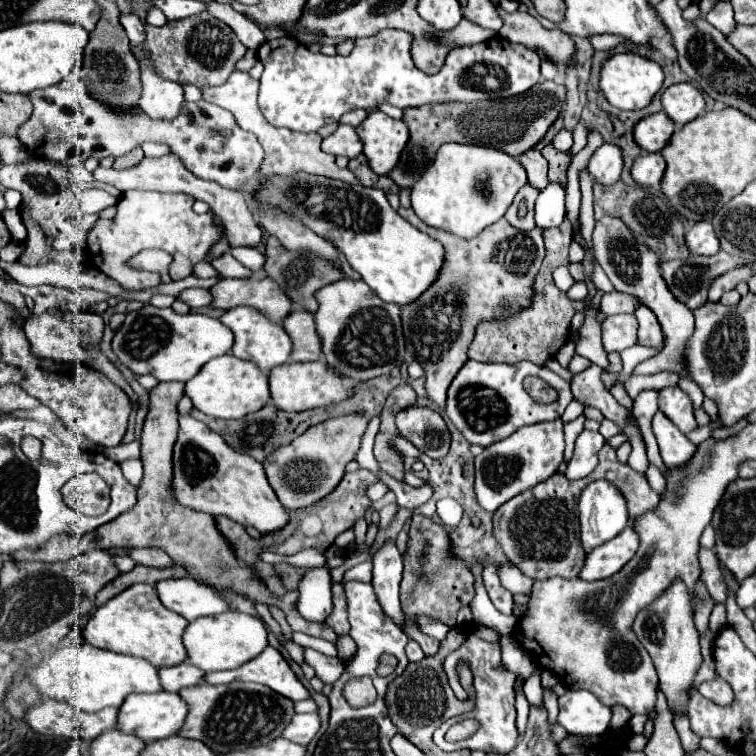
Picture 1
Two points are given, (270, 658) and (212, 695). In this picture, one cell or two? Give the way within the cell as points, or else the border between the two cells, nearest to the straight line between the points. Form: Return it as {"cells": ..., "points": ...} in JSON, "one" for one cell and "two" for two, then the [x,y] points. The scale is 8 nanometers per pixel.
{"cells":"two","points":[[204,681],[213,685],[228,685],[235,681],[263,684],[274,692],[288,697],[295,703]]}

